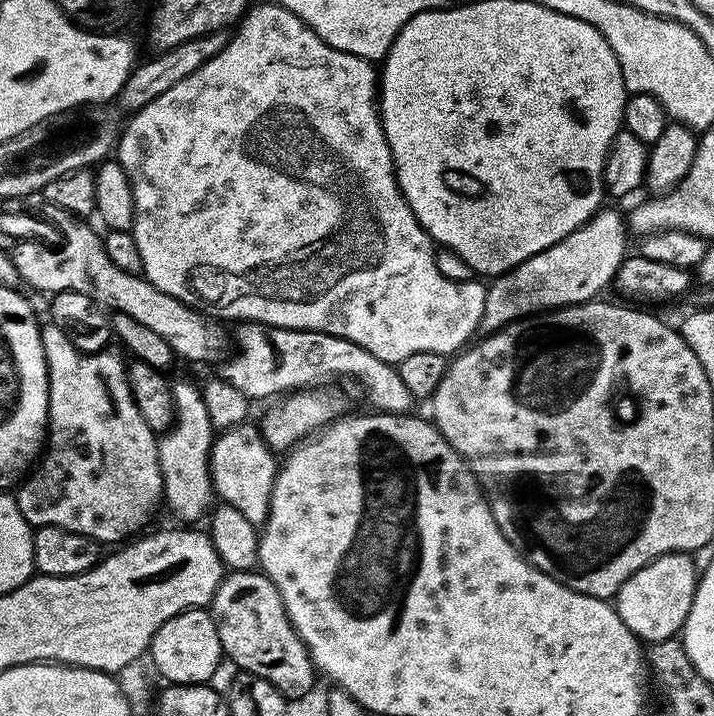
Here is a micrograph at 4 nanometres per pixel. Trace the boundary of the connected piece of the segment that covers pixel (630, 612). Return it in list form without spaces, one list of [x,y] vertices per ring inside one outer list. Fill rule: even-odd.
[[[671,552],[638,570],[616,592],[616,613],[641,642],[673,639],[683,629],[694,602],[698,567],[687,552]],[[648,640],[648,641],[647,641]]]

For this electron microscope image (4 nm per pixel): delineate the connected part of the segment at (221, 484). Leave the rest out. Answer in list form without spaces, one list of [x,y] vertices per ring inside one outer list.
[[[245,422],[237,428],[223,429],[213,439],[212,486],[215,495],[240,511],[241,516],[255,526],[262,526],[268,520],[277,471],[277,457],[255,423]]]

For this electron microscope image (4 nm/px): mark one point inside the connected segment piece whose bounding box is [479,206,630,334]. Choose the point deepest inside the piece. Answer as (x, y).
(574, 271)

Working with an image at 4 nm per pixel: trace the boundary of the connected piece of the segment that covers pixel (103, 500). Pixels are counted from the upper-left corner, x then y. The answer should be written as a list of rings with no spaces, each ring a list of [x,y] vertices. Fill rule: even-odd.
[[[51,322],[41,327],[40,337],[48,367],[46,451],[27,479],[15,489],[16,505],[30,525],[58,526],[99,540],[104,546],[119,545],[135,537],[141,531],[140,523],[150,519],[156,507],[161,507],[164,483],[158,462],[157,433],[152,432],[142,414],[138,414],[128,381],[128,364],[118,353],[113,350],[80,352],[57,324]]]

